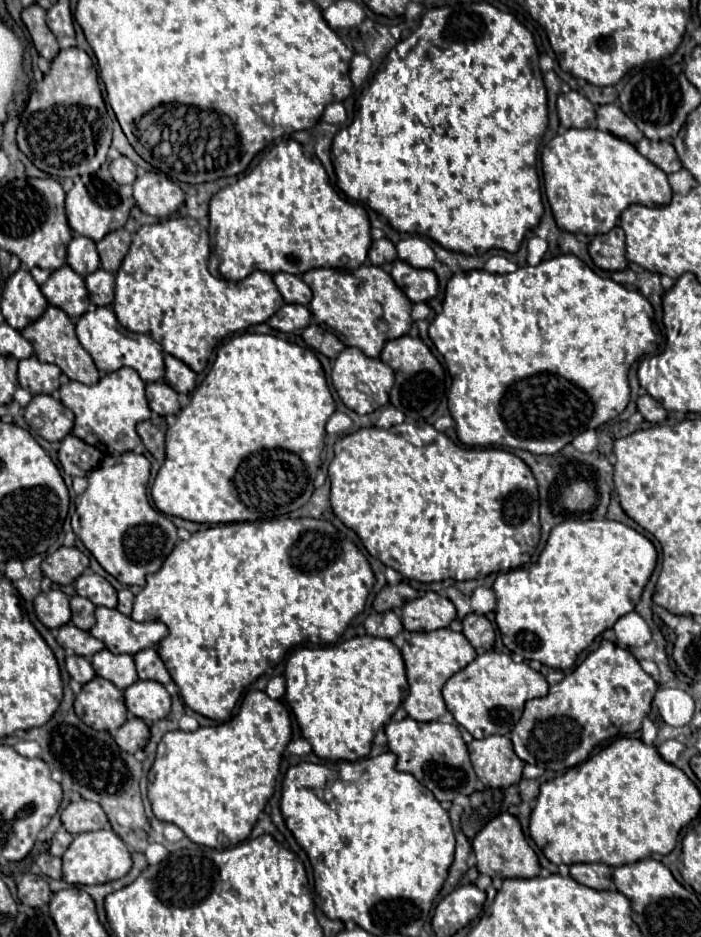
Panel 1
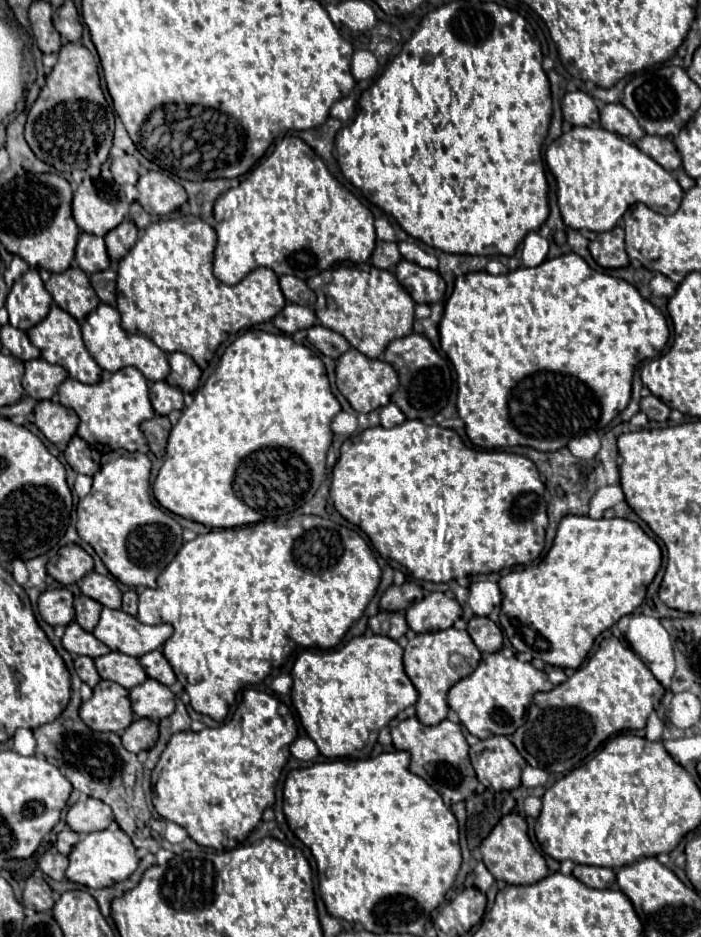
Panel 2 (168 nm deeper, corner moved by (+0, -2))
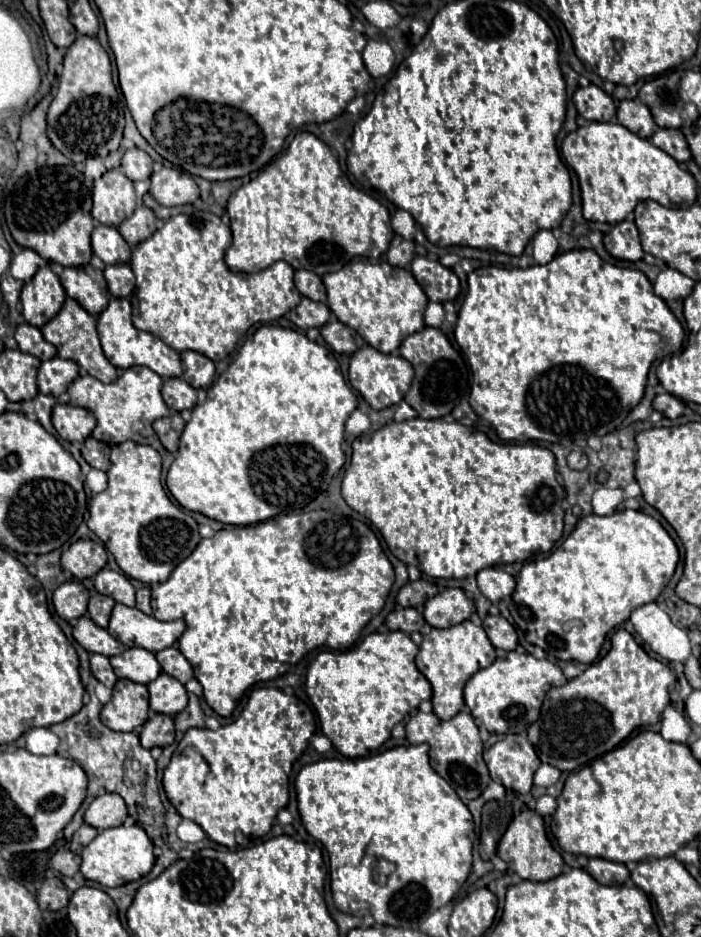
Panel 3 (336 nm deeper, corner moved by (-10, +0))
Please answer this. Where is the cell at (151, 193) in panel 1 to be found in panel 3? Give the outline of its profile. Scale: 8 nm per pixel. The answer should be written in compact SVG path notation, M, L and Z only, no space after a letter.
M163 167L151 175L153 199L163 207L187 205L199 197L199 187L189 173L179 171L177 167Z

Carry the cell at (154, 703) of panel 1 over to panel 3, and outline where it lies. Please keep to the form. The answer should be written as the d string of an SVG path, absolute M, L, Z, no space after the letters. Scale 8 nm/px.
M161 673L155 681L147 685L149 707L163 715L177 715L187 707L187 689L171 675Z

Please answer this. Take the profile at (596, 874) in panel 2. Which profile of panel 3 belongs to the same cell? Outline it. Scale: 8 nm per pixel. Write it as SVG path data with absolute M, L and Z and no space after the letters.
M597 857L589 859L587 873L601 885L623 885L629 879L629 871L623 863L597 859Z

